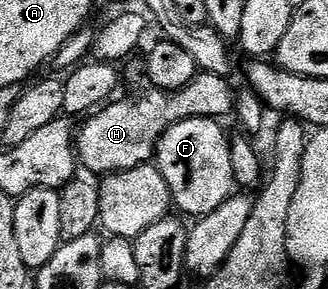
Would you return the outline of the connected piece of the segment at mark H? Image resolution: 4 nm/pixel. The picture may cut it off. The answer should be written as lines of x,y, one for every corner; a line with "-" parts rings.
199,73
184,87
178,91
158,91
149,89
142,99
137,99
132,103
125,99
122,103
118,101
110,102
100,109
92,112
84,120
85,123
75,135
75,146
77,149
77,158
80,166
89,171
94,171
97,177
114,175
116,171
126,171
136,167
146,166
156,156
157,146
163,137
163,133
171,125
175,125
184,119
215,119
224,120
224,115
232,116
234,114
234,84
229,84
230,80
223,75
206,75

